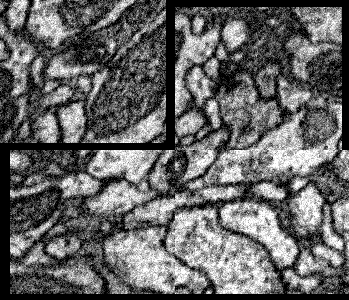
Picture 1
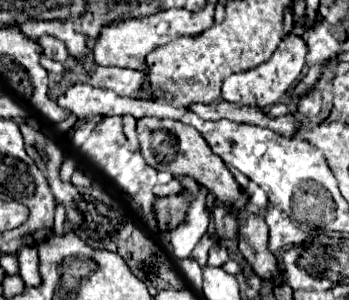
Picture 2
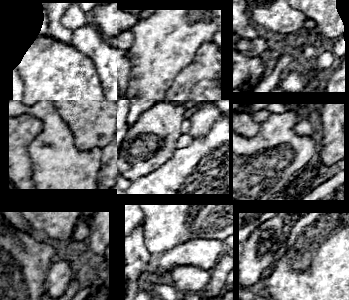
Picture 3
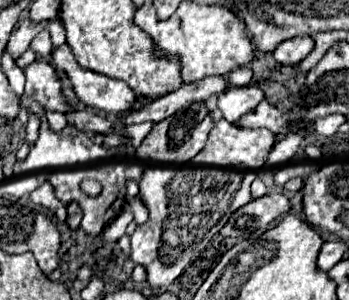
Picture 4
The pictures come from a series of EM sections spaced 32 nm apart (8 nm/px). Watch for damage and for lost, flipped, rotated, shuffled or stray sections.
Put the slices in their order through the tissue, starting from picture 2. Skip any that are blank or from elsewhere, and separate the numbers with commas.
2, 1, 3, 4

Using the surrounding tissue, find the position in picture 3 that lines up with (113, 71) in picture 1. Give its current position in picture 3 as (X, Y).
(249, 219)

